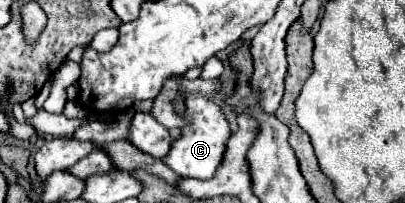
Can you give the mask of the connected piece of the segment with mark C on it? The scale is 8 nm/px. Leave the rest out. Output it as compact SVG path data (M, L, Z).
M188 94L186 96L186 120L188 124L182 128L180 138L172 140L170 152L162 160L180 178L200 178L200 180L212 178L218 164L222 162L226 140L230 138L230 128L222 114L222 108L210 102L202 94Z

